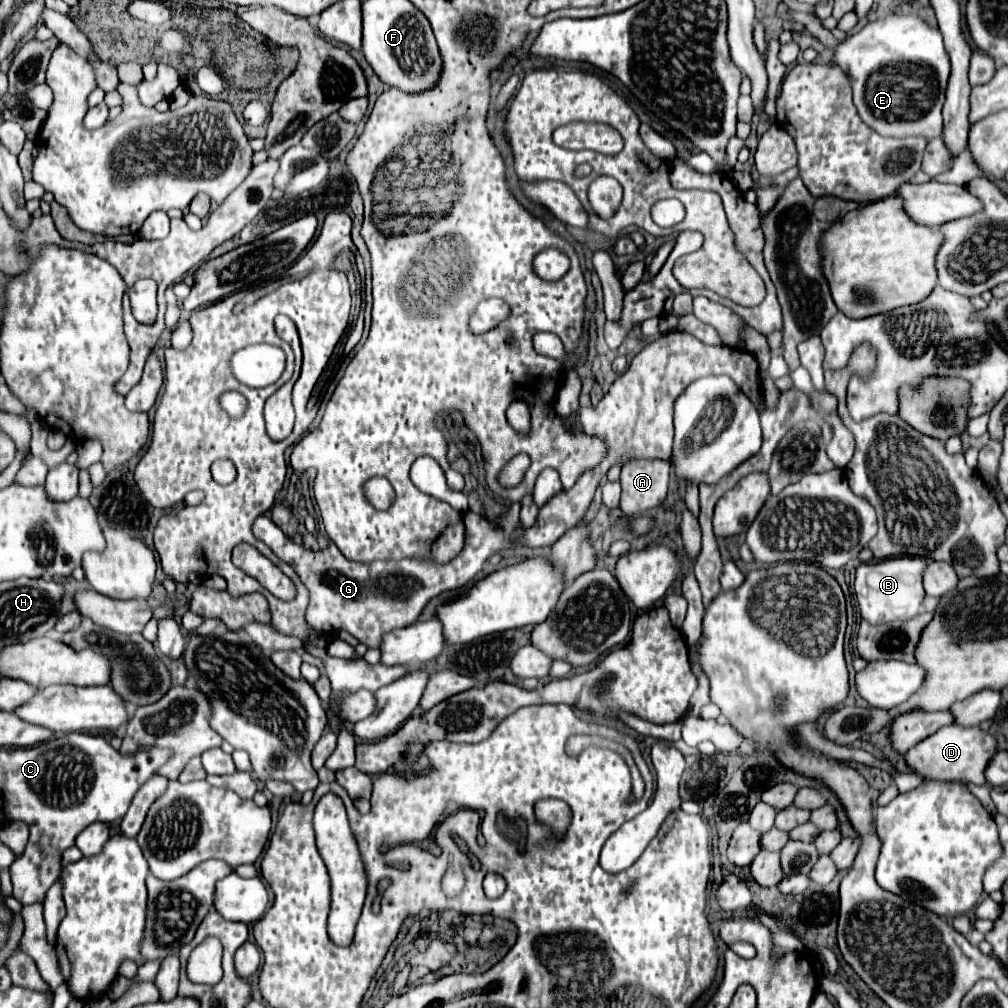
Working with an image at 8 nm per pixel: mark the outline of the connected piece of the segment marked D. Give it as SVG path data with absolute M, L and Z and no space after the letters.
M944 726L936 734L928 736L926 740L912 746L906 754L906 766L910 772L920 774L926 782L940 780L940 782L970 782L976 786L984 786L984 768L992 754L996 752L996 740L992 734L980 728L962 728L962 726Z

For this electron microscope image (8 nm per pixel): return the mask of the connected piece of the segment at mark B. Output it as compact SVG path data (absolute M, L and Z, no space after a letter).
M912 556L882 560L876 564L860 564L856 568L854 592L860 604L862 616L870 624L886 624L892 620L910 620L914 614L918 614L926 596L922 586L924 568L926 568L926 560L912 558Z

